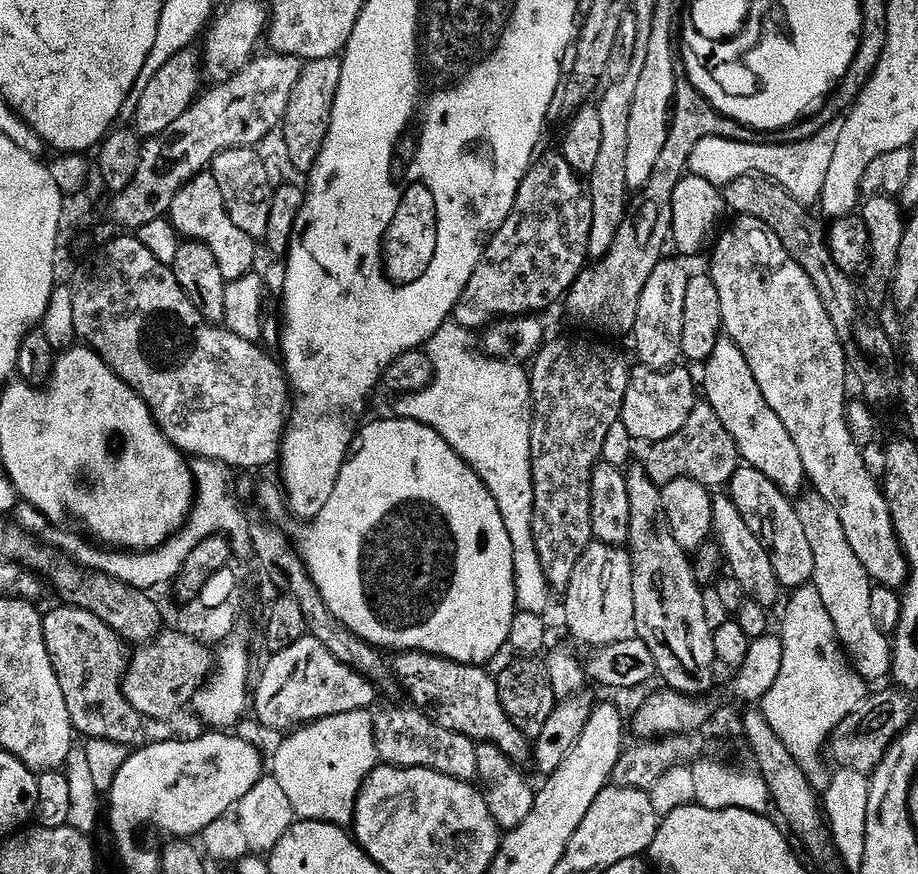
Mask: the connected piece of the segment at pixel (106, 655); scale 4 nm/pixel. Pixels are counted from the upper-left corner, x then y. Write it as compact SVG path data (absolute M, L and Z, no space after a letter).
M63 606L43 617L46 650L50 662L58 674L62 694L66 698L66 710L70 710L72 727L84 738L112 740L114 743L131 745L136 731L140 728L142 717L140 711L124 696L124 676L128 673L130 652L127 652L125 641L102 618L79 606Z

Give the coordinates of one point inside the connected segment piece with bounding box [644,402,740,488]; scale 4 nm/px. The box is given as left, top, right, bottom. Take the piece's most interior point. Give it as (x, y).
(693, 451)

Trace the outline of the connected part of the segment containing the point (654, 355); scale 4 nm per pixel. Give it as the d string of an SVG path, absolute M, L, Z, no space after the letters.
M662 258L658 266L654 266L654 274L646 278L646 290L642 290L642 298L638 302L638 318L634 329L636 336L636 352L640 355L639 363L646 368L668 370L680 356L680 347L684 344L684 311L686 310L686 294L690 277L679 264L681 261Z

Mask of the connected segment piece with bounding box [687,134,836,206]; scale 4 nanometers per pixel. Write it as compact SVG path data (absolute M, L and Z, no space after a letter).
M828 134L803 140L800 144L740 143L738 140L723 140L720 136L706 136L694 146L687 171L717 186L727 186L739 176L759 174L785 188L800 204L812 206L822 194L835 145L835 139Z

